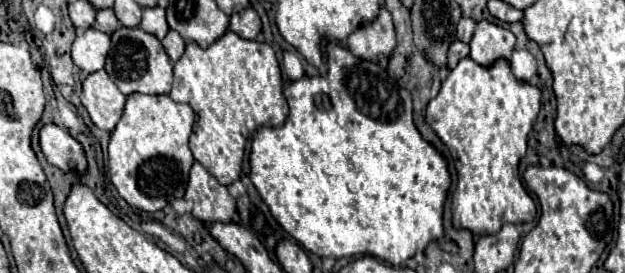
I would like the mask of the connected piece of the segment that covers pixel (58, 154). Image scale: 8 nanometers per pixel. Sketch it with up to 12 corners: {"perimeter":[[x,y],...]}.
{"perimeter":[[40,129],[40,149],[62,171],[86,171],[82,145],[64,129]]}

